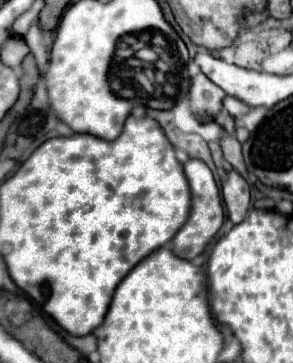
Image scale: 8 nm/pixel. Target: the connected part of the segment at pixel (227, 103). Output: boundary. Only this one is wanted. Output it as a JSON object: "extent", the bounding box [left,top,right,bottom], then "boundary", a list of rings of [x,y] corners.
{"extent":[224,96,250,116],"boundary":[[[226,96],[226,98],[224,98],[224,108],[226,108],[232,116],[238,116],[238,114],[244,116],[244,114],[248,114],[248,110],[250,110],[244,102],[240,102],[238,98],[232,98],[232,96]]]}

